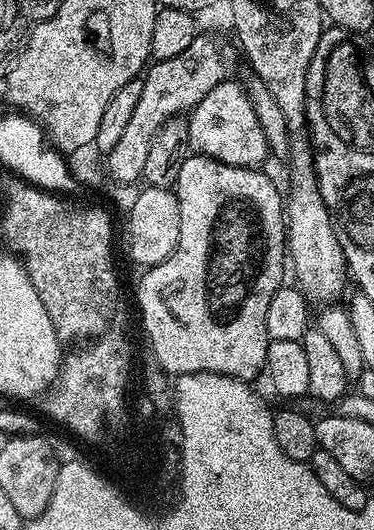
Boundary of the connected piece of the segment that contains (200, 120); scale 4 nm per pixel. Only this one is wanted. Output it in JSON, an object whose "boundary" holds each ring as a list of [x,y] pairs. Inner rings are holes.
{"boundary":[[[233,80],[223,82],[203,96],[198,107],[189,115],[188,129],[191,147],[205,158],[243,168],[261,167],[266,154],[268,158],[264,128],[260,128],[260,120],[256,120],[249,93],[243,87],[241,90]]]}

